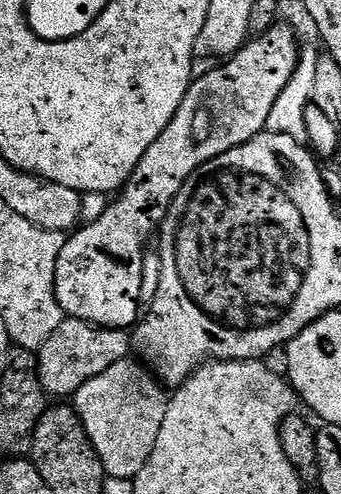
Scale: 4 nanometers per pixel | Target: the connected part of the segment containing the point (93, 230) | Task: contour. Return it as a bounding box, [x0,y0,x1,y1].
[56,25,300,329]

